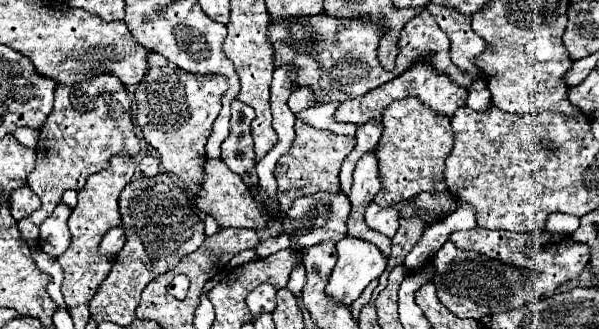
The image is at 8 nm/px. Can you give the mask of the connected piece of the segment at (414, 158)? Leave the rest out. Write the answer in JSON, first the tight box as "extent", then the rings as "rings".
{"extent":[373,96,453,208],"rings":[[[409,96],[385,108],[383,126],[383,136],[375,148],[381,192],[375,196],[373,202],[387,208],[407,202],[419,192],[447,192],[443,170],[445,160],[453,150],[453,132],[449,116],[437,114],[419,98]]]}

